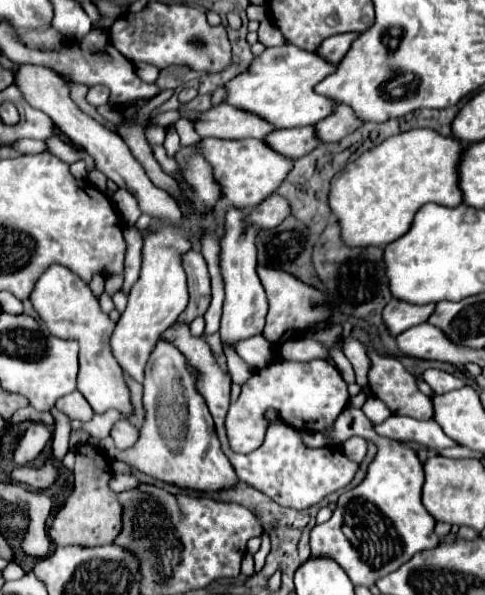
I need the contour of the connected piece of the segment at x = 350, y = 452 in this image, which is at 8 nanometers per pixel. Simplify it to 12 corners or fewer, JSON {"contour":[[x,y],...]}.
{"contour":[[351,437],[341,445],[349,459],[361,463],[367,455],[367,441]]}

